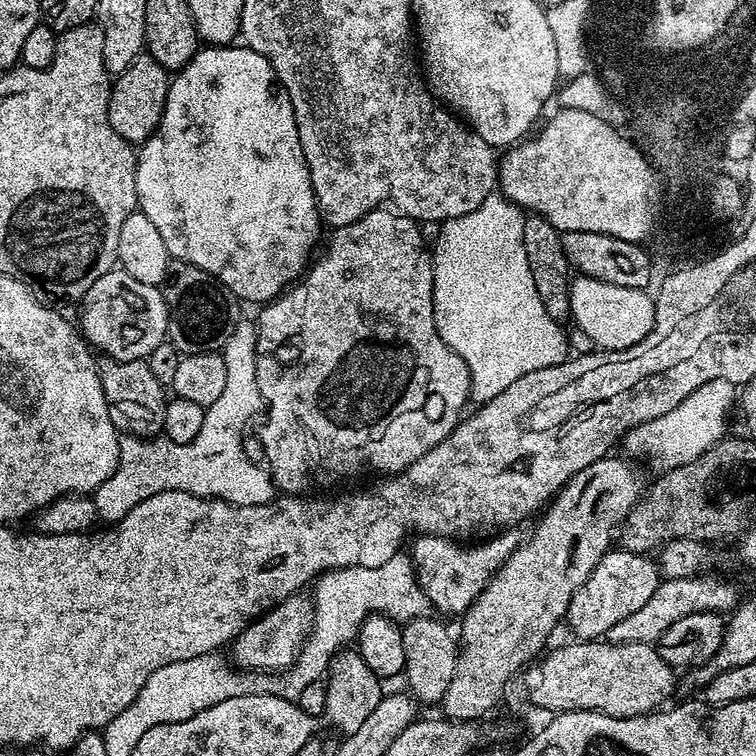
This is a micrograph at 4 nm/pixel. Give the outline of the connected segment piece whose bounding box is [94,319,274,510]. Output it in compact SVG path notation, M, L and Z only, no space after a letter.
M244 319L234 326L228 343L222 349L226 362L226 390L222 390L218 402L207 408L206 422L194 442L175 444L167 438L141 438L131 434L121 439L116 472L110 474L110 478L106 478L94 493L97 509L127 510L166 490L195 492L197 496L230 501L241 499L242 491L252 502L273 495L274 480L269 469L267 472L259 468L244 453L244 431L248 423L262 412L260 380L256 377L256 330L257 325L253 321L251 324Z

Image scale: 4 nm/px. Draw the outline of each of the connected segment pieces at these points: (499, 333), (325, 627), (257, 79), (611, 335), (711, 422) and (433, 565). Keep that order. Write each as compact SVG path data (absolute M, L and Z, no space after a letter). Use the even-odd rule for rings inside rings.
M493 194L484 199L478 210L470 210L470 214L447 221L441 227L444 229L436 240L436 248L434 244L432 304L436 329L442 342L446 342L454 354L464 359L472 379L470 396L476 402L492 400L499 392L506 390L510 382L534 370L563 364L570 356L568 344L559 328L561 325L547 313L536 289L534 264L523 245L525 217L525 213L507 196Z
M335 568L321 577L315 585L316 604L314 600L314 627L306 640L306 647L298 657L298 669L287 673L288 681L284 684L282 695L284 699L295 701L302 694L304 686L321 679L327 673L334 653L341 647L344 636L357 631L364 619L370 614L372 595L370 587L372 573L367 568ZM348 580L353 580L352 588L348 588Z
M204 46L196 53L196 57L190 61L190 63L181 68L179 72L175 73L171 77L168 86L168 97L166 98L166 106L164 107L164 113L160 119L160 127L156 129L155 133L148 140L145 140L142 147L138 152L138 159L136 161L136 199L138 201L139 211L146 214L146 218L150 218L150 222L154 222L154 226L158 226L158 232L162 234L162 240L166 242L168 247L169 257L175 258L177 261L193 264L206 270L211 276L218 277L224 284L224 287L232 293L233 296L239 298L241 301L253 300L256 306L263 306L270 300L275 300L281 292L285 291L289 286L297 283L303 277L306 269L309 267L310 259L308 255L312 252L312 247L316 244L316 239L320 236L320 218L322 220L322 212L318 207L318 197L315 188L312 187L312 175L308 172L308 163L304 157L304 151L302 150L302 142L298 138L298 126L296 125L296 119L294 118L294 106L290 102L290 98L286 94L286 90L280 86L279 80L276 79L274 70L270 66L270 62L266 58L262 58L262 54L253 52L251 48L247 46Z
M576 274L571 277L569 304L571 319L576 319L581 330L593 340L600 350L629 348L652 329L656 317L656 306L651 295L643 288L627 288L617 284L603 284L592 276ZM574 277L574 278L573 278Z
M712 379L677 404L674 410L633 425L623 436L622 446L636 456L648 456L667 470L699 458L727 435L728 412L734 404L736 386L728 379Z
M505 530L483 542L472 542L469 548L456 544L455 539L443 536L420 536L410 551L416 570L421 573L420 580L428 593L429 601L434 602L446 612L463 614L482 594L482 590L492 581L496 571L503 566L521 544L521 537L512 530Z

